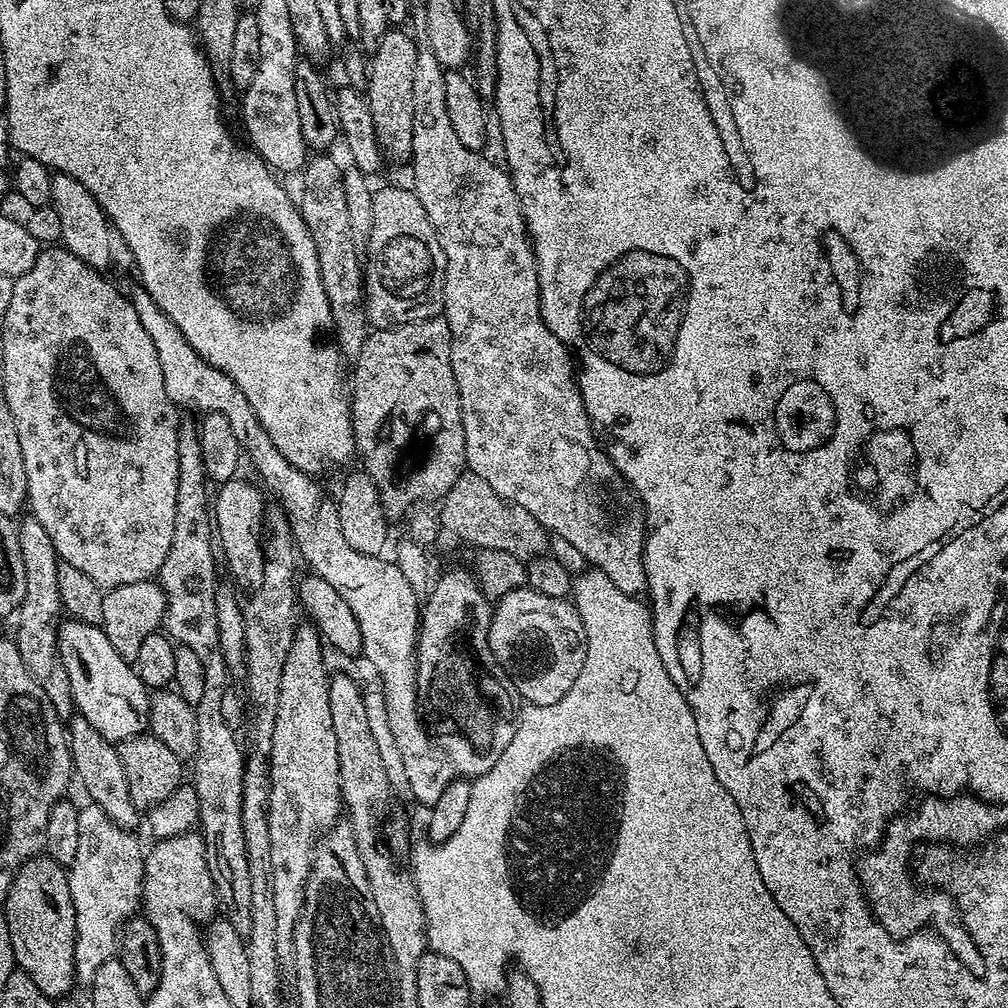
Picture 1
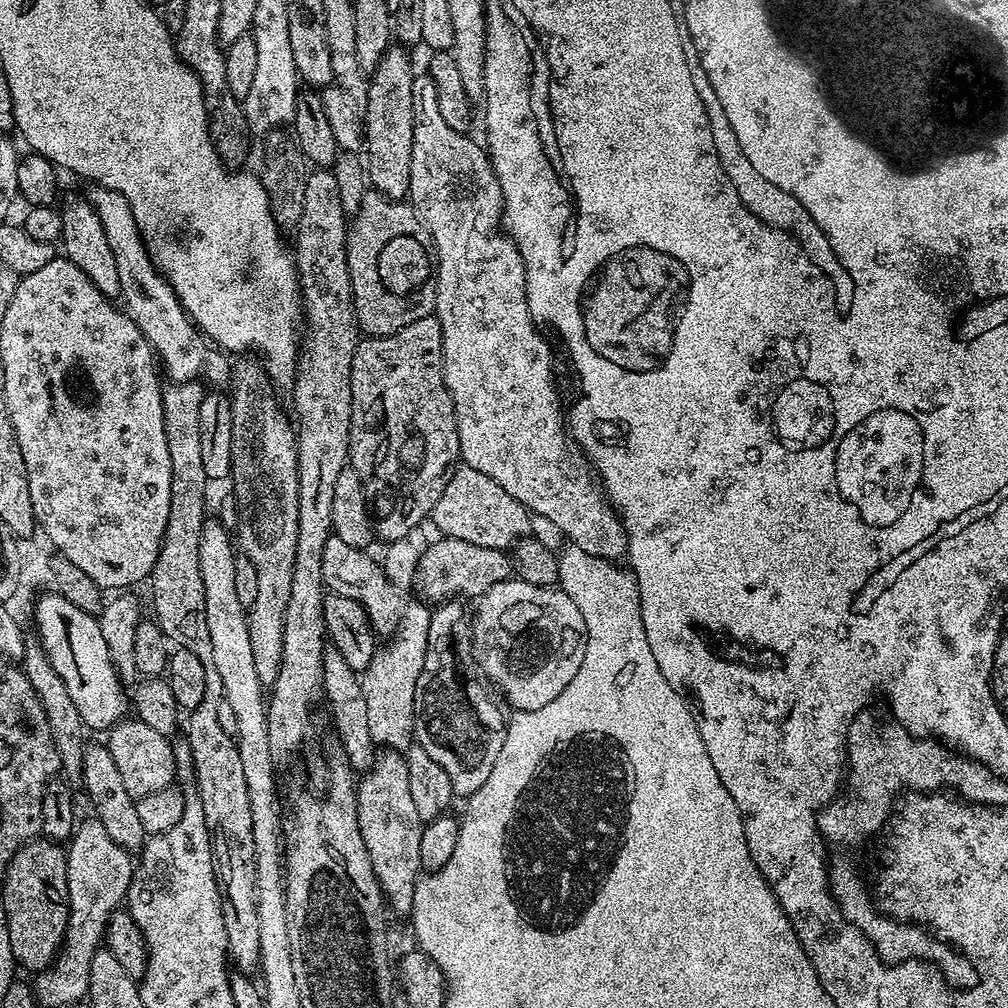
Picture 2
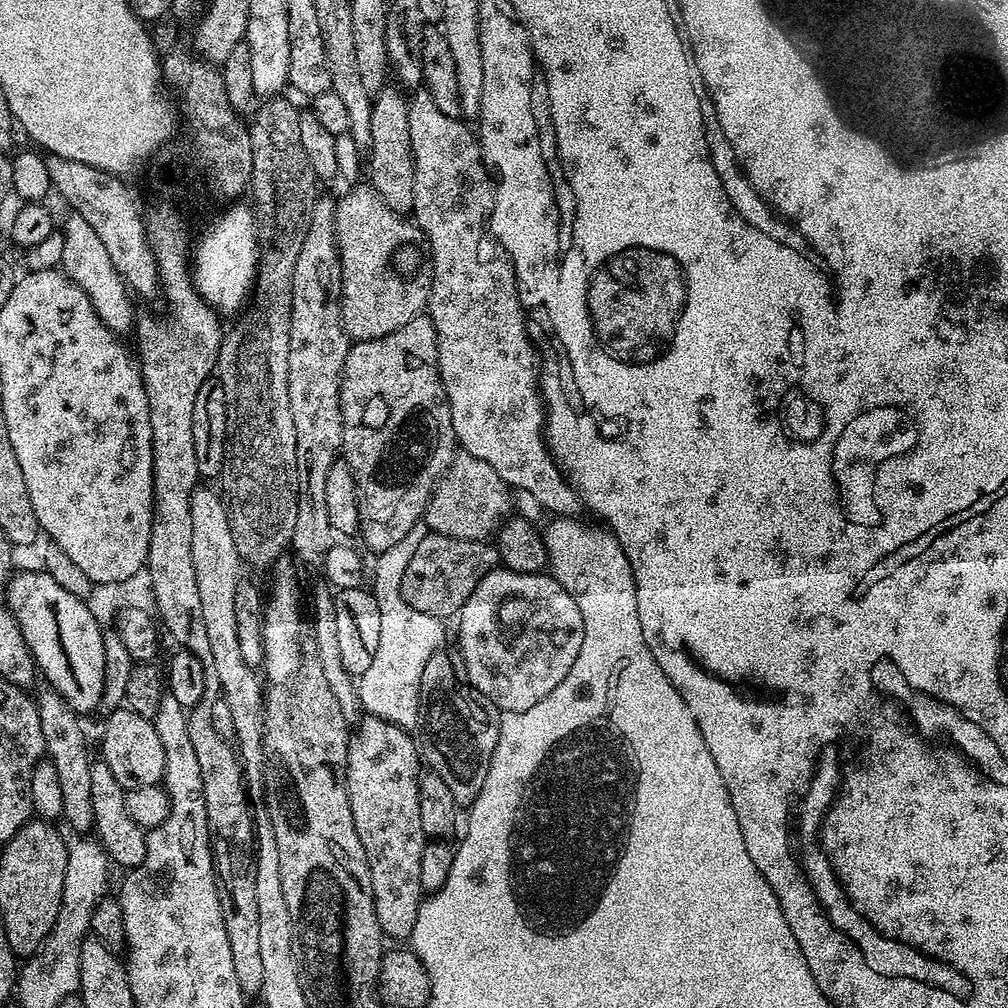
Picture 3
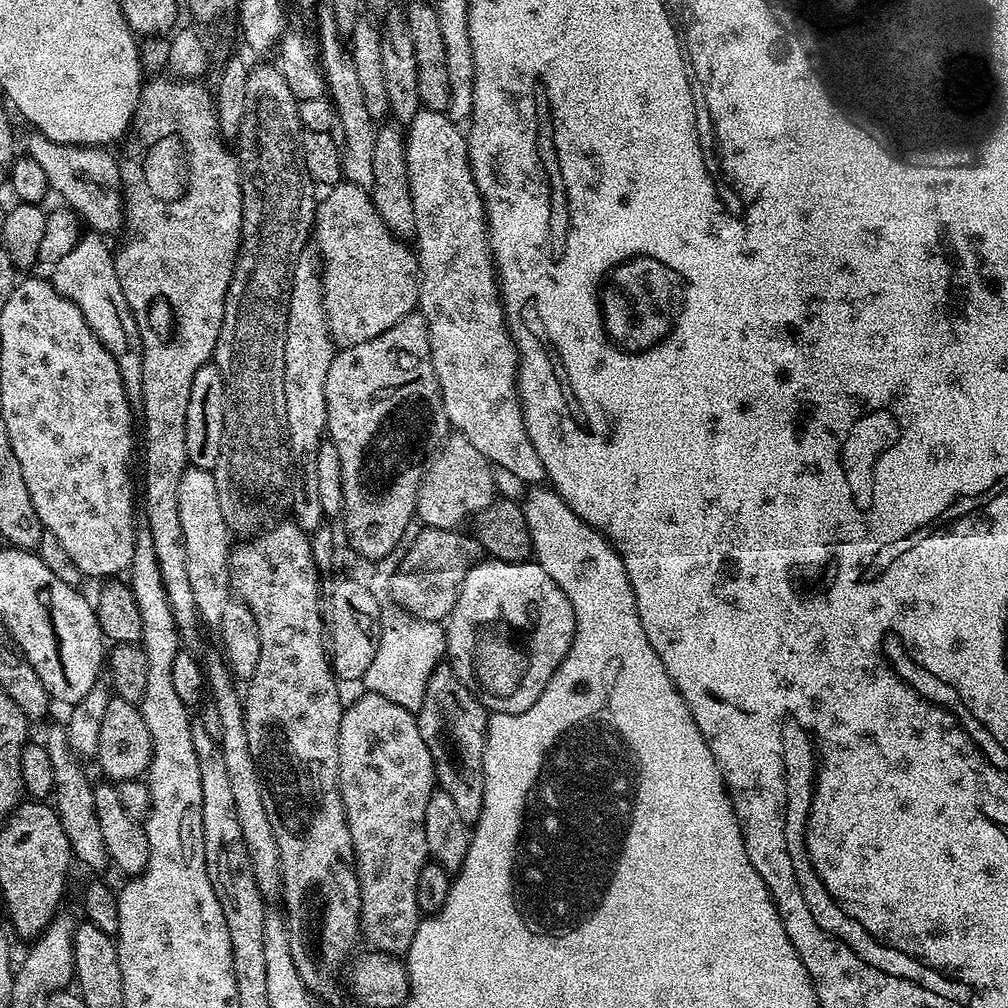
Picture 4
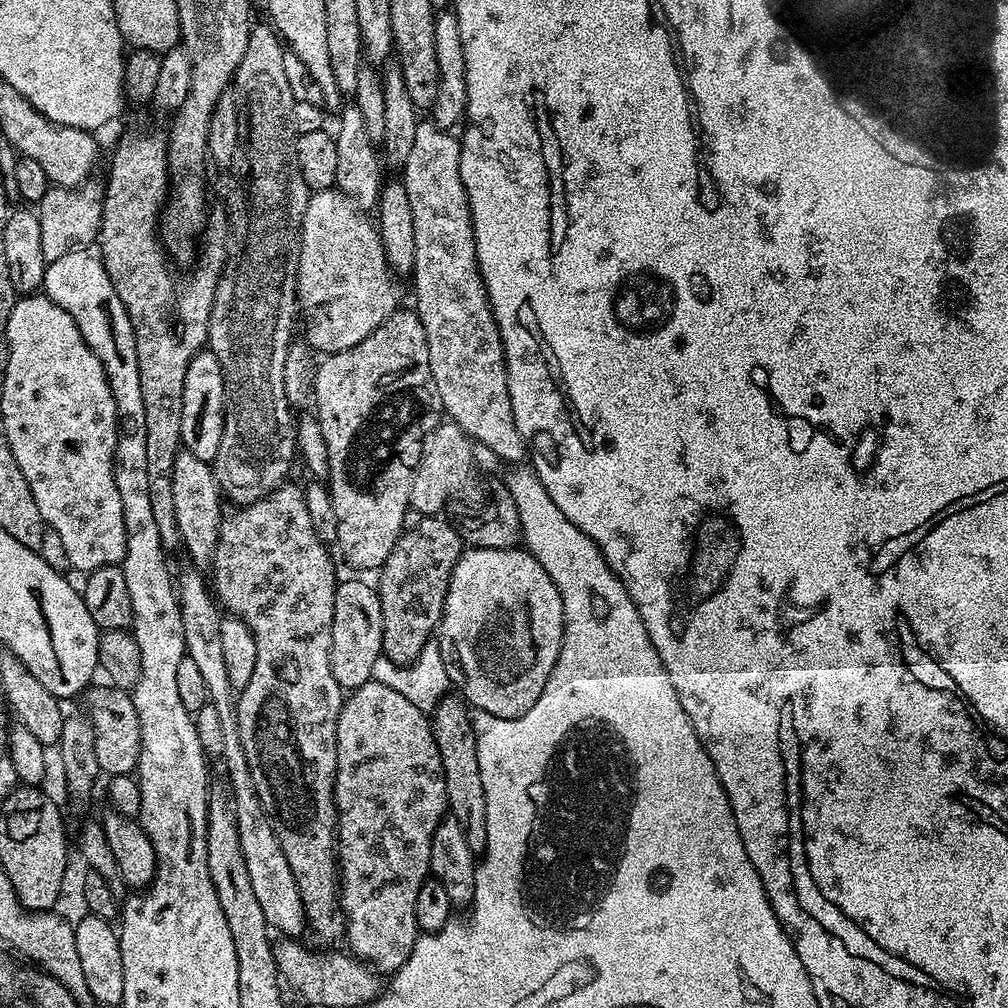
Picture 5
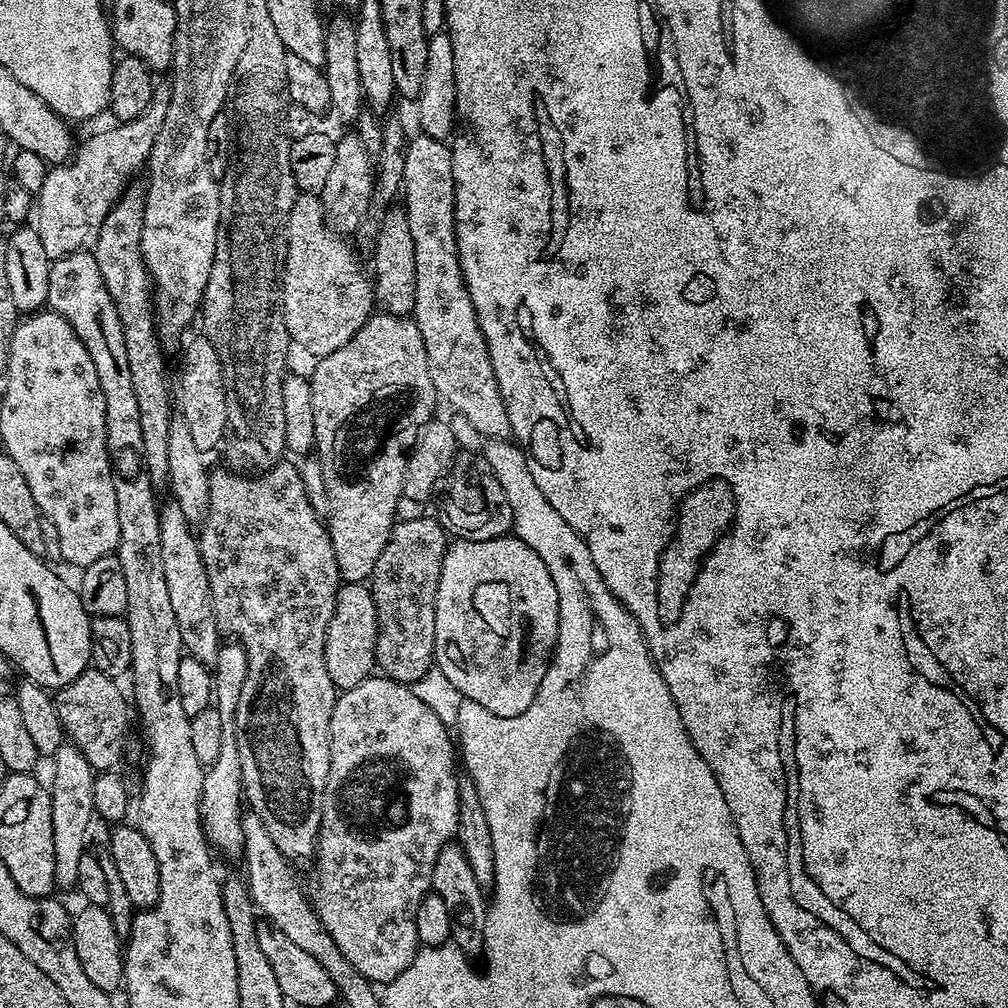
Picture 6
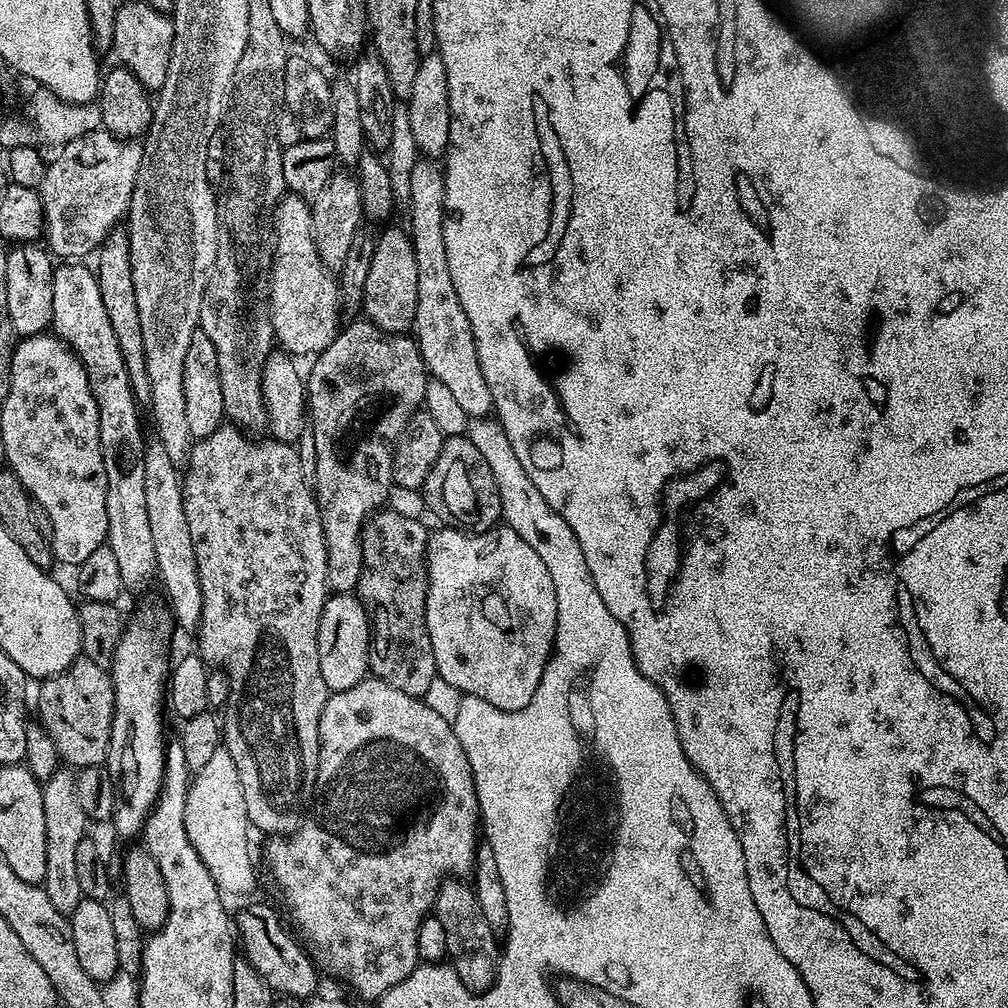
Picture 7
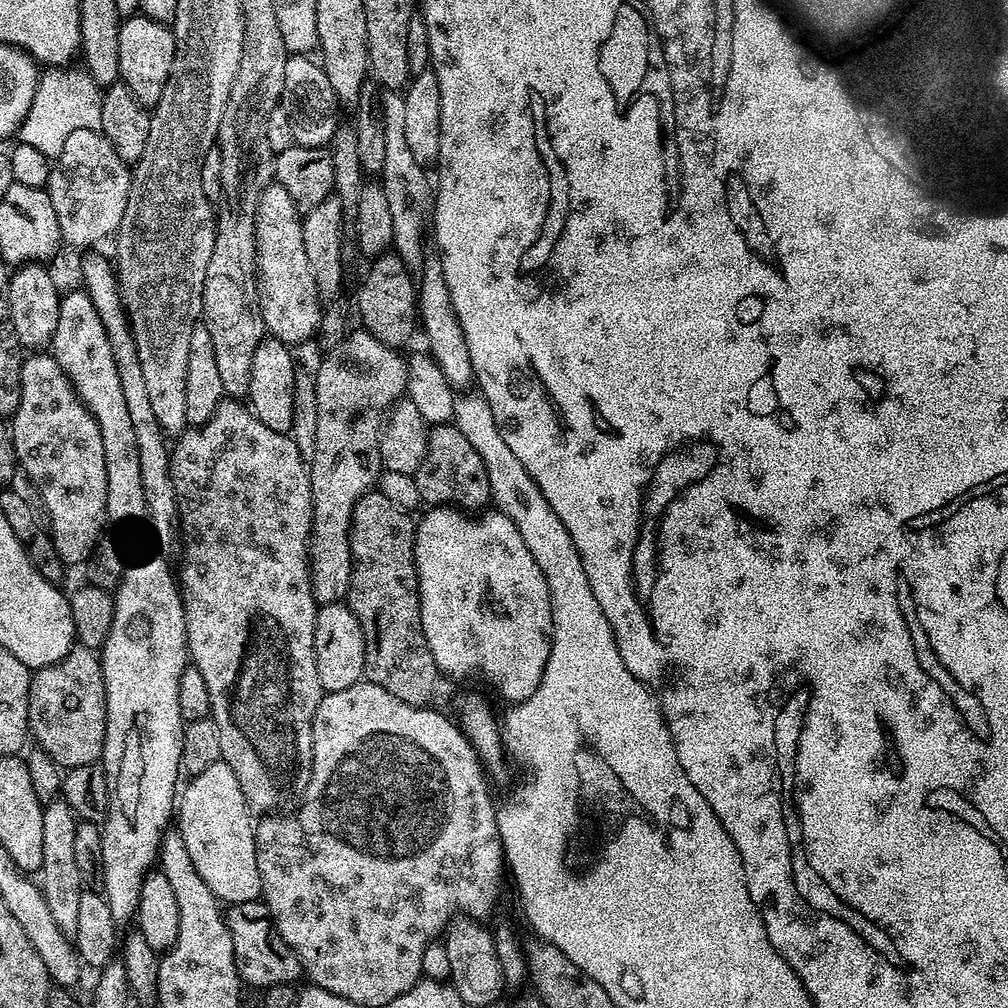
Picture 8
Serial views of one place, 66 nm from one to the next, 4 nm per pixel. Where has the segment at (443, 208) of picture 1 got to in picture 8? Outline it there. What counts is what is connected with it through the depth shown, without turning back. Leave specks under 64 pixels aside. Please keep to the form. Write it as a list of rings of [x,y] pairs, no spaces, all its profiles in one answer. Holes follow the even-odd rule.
[[[436,254],[425,255],[418,272],[418,320],[422,325],[422,332],[424,328],[425,338],[428,339],[427,351],[438,362],[442,374],[446,374],[446,378],[454,386],[471,385],[473,378],[470,350],[466,348],[466,338],[450,302],[450,294],[442,274],[442,262]]]

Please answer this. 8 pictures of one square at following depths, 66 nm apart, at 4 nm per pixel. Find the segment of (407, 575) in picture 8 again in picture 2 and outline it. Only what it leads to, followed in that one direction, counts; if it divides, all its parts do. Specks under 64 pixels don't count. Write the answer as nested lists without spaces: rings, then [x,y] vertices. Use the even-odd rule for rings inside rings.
[[[436,538],[429,543],[418,562],[414,588],[415,591],[420,591],[421,601],[435,606],[444,603],[445,600],[463,597],[463,592],[482,594],[490,590],[490,586],[496,586],[498,582],[509,579],[513,572],[514,565],[505,549],[474,546],[474,542]]]

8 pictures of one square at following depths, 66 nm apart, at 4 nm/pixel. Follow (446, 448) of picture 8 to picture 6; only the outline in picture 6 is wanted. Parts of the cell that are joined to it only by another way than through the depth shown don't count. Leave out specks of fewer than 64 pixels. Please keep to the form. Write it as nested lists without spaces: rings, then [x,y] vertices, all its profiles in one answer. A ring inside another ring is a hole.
[[[461,451],[452,461],[448,475],[435,493],[434,504],[440,507],[440,523],[449,533],[458,534],[461,540],[489,540],[513,531],[512,511],[506,493],[502,486],[498,486],[498,478],[494,478],[483,455],[475,451]]]

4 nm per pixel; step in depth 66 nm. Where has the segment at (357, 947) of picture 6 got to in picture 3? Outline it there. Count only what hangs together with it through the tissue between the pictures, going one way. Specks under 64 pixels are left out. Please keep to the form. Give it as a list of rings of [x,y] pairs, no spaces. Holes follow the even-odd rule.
[[[365,715],[363,719],[355,725],[354,731],[351,733],[348,742],[348,771],[346,773],[346,779],[348,782],[348,797],[350,798],[350,806],[352,807],[352,813],[356,819],[356,825],[358,826],[358,838],[362,838],[362,846],[366,850],[368,855],[368,865],[372,871],[372,893],[374,894],[374,902],[376,903],[376,917],[380,923],[380,929],[384,931],[385,937],[391,938],[392,936],[396,942],[404,942],[411,937],[414,930],[414,922],[418,918],[418,906],[422,899],[422,893],[420,891],[420,875],[422,874],[422,850],[426,843],[426,837],[422,830],[422,818],[418,818],[418,790],[420,789],[420,777],[422,775],[422,756],[418,751],[418,744],[415,739],[412,740],[405,729],[391,724],[390,721],[380,720],[376,716]]]

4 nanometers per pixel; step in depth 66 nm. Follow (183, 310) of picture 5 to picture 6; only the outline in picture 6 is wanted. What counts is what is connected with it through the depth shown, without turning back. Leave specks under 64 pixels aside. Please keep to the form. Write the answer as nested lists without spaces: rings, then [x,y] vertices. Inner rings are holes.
[[[129,183],[116,205],[109,210],[102,222],[94,255],[98,270],[102,270],[102,282],[114,298],[122,330],[126,334],[126,358],[130,362],[130,378],[134,381],[134,394],[138,394],[138,418],[142,418],[142,442],[148,473],[153,485],[168,483],[170,466],[170,422],[174,415],[174,392],[168,389],[168,368],[164,365],[165,349],[156,335],[154,293],[152,280],[142,258],[142,218],[144,217],[143,183]]]

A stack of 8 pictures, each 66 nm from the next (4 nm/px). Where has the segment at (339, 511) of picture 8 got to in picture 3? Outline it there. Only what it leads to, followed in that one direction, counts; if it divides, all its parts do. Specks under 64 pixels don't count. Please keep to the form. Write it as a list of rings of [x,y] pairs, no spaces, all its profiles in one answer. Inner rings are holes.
[[[427,314],[415,316],[410,322],[406,322],[406,326],[402,326],[382,338],[357,340],[349,347],[340,379],[340,413],[344,427],[342,430],[342,459],[350,466],[352,481],[356,487],[356,515],[360,518],[358,536],[373,548],[373,553],[377,554],[386,551],[390,546],[397,545],[413,529],[414,524],[422,519],[438,481],[452,467],[458,455],[456,435],[450,418],[450,406],[440,381],[440,367],[436,364],[436,331],[432,325],[432,319]]]

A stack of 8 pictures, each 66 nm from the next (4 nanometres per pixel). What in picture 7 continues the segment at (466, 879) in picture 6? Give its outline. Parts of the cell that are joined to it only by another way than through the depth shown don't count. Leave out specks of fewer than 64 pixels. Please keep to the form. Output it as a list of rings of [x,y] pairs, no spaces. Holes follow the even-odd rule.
[[[460,878],[443,880],[436,891],[434,914],[446,929],[447,959],[458,978],[474,994],[485,992],[496,981],[496,970],[501,954],[498,947],[498,934],[486,922],[486,914],[482,914],[482,906],[478,906],[478,898],[471,883]]]

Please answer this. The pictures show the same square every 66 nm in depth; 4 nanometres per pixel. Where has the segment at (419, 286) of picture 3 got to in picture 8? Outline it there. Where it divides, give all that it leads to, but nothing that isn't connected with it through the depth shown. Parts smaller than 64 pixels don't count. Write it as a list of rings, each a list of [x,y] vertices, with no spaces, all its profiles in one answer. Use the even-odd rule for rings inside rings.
[[[269,183],[260,193],[260,205],[256,208],[258,303],[265,329],[289,346],[297,346],[311,336],[313,339],[322,319],[316,279],[310,270],[310,258],[306,258],[303,226],[302,212],[297,208],[296,200],[290,198],[280,184]]]

